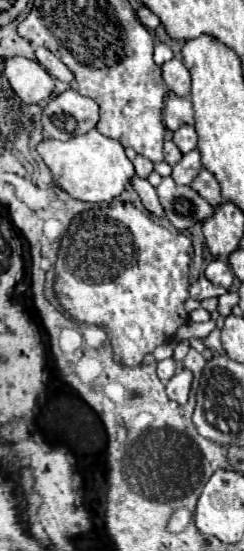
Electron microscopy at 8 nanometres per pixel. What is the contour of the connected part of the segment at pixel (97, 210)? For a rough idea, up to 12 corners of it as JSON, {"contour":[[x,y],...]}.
{"contour":[[133,204],[61,238],[53,292],[133,368],[189,322],[193,244]]}

